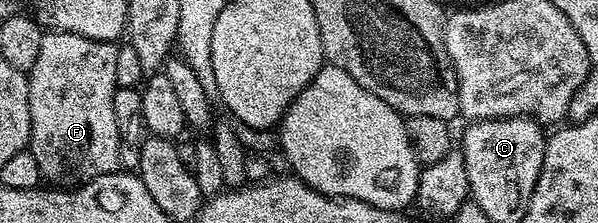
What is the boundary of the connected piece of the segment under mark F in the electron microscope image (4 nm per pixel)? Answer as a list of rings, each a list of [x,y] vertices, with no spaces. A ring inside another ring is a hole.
[[[45,32],[42,48],[38,50],[38,59],[26,75],[30,91],[30,127],[32,128],[28,149],[38,162],[38,171],[45,182],[64,183],[67,182],[64,180],[68,176],[72,176],[76,183],[83,183],[120,169],[118,123],[114,120],[117,56],[118,49],[113,42],[86,39],[82,35],[73,33]]]

